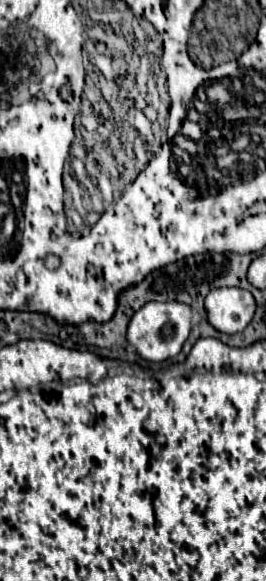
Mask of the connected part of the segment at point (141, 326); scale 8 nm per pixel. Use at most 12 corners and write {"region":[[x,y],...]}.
{"region":[[148,302],[126,338],[140,358],[162,362],[182,350],[192,310]]}

